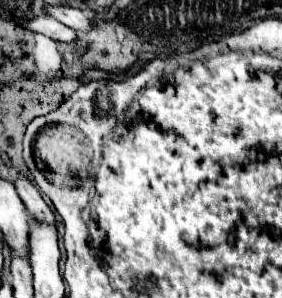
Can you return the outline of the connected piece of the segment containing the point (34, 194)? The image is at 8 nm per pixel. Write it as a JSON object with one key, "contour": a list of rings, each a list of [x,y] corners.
{"contour":[[[18,176],[18,178],[16,178],[16,190],[18,190],[18,194],[20,194],[20,198],[22,198],[26,210],[30,212],[30,216],[32,216],[34,220],[38,220],[38,222],[42,222],[42,224],[50,224],[50,226],[56,224],[52,210],[50,210],[48,204],[44,202],[40,190],[38,190],[30,180]]]}

